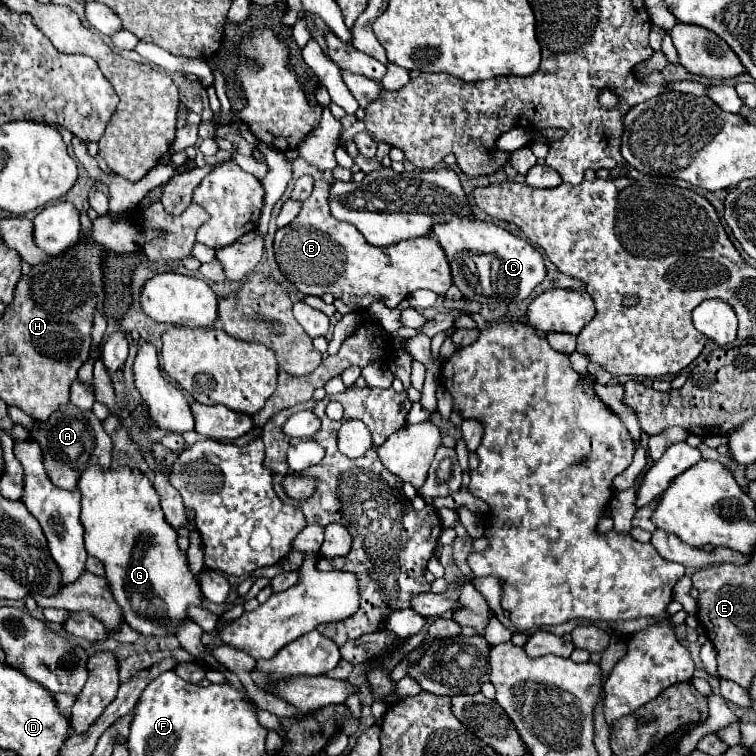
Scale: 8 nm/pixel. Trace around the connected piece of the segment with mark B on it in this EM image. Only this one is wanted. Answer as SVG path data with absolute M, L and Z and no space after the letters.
M325 178L315 180L313 194L303 202L299 216L275 234L275 260L285 278L303 294L323 296L331 292L351 308L367 310L373 302L397 308L401 300L419 288L433 290L441 296L449 290L453 282L451 268L433 234L377 248L369 244L353 224L331 216L329 188L331 182Z

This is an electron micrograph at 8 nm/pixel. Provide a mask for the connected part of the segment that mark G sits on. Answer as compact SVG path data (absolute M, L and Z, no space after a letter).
M97 464L89 466L79 476L77 490L81 494L81 524L85 528L85 548L91 556L99 558L105 564L105 578L111 584L111 592L117 604L123 608L125 622L145 636L173 634L181 618L187 616L187 606L201 606L203 594L199 578L189 570L185 552L181 552L177 546L177 532L165 522L163 510L159 506L159 494L151 486L149 478L137 468L101 468Z

